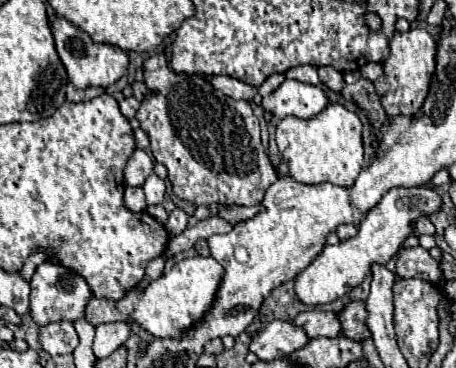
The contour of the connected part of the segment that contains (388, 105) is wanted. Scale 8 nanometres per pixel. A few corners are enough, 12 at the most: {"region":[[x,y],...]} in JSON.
{"region":[[395,31],[373,81],[389,119],[421,109],[435,69],[435,39]]}

